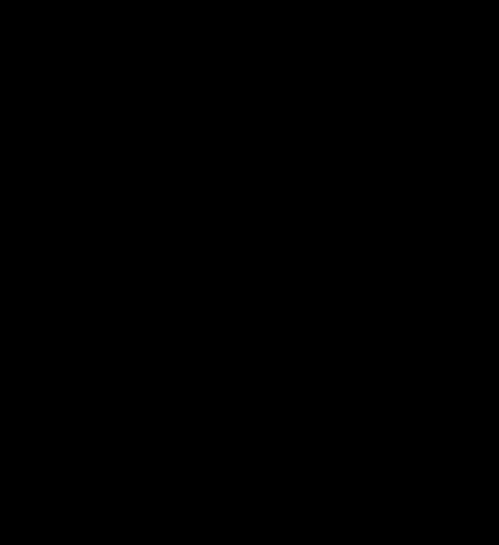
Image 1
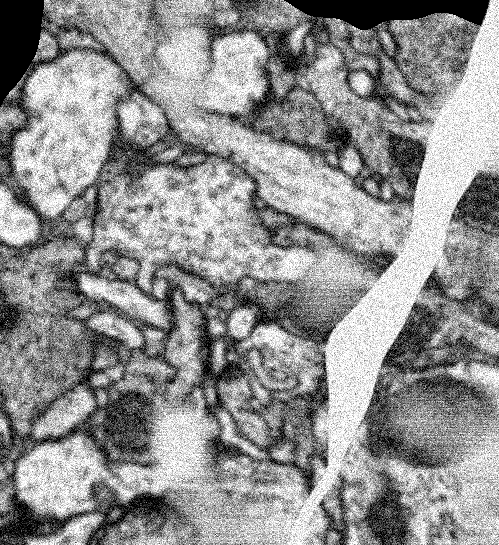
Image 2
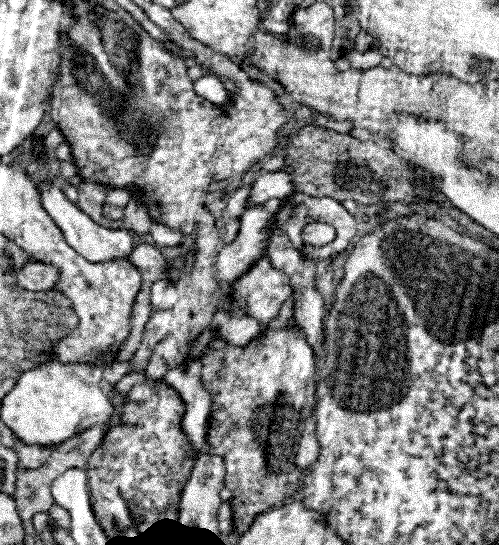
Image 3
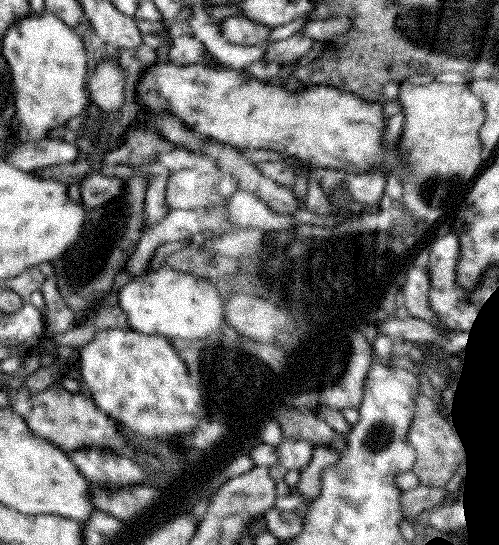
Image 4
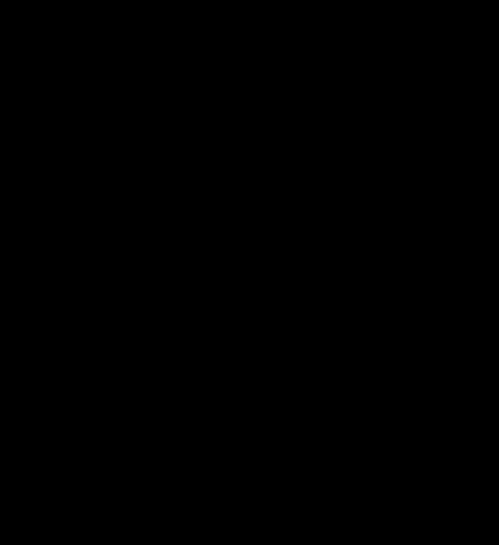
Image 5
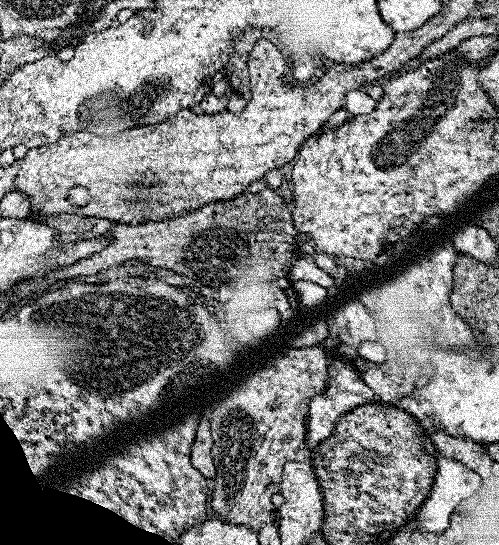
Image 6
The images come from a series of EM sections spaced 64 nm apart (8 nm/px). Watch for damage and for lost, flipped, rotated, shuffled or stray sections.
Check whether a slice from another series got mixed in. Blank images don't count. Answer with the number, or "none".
4

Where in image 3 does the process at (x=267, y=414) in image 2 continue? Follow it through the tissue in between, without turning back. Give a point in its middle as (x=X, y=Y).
(x=267, y=292)

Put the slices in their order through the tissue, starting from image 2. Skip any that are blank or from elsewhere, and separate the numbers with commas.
2, 6, 3

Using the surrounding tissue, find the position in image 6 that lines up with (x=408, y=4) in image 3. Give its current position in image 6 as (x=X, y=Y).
(x=175, y=40)

